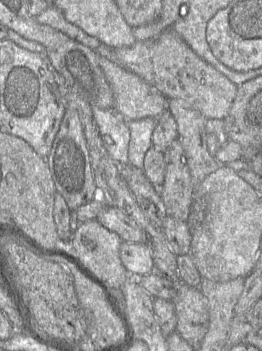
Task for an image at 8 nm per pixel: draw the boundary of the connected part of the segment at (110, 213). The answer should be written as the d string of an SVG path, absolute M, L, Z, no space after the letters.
M106 205L96 219L105 228L117 233L123 242L145 243L145 235L141 228L118 207Z

